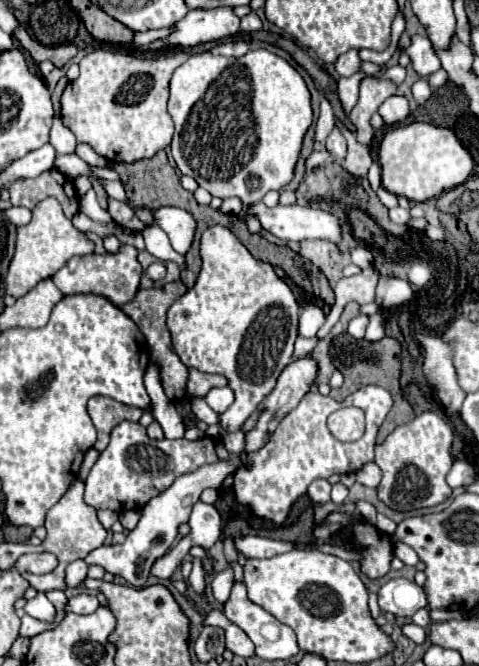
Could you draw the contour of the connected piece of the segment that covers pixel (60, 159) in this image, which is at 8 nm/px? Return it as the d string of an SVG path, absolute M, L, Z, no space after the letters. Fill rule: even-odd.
M72 153L72 155L58 155L56 161L54 161L54 167L60 169L60 173L64 173L64 175L70 177L70 179L74 179L74 177L78 177L78 175L86 175L86 177L90 177L90 179L94 179L94 181L98 181L98 183L102 185L102 179L96 177L96 175L90 171L90 167L88 167L76 153Z

